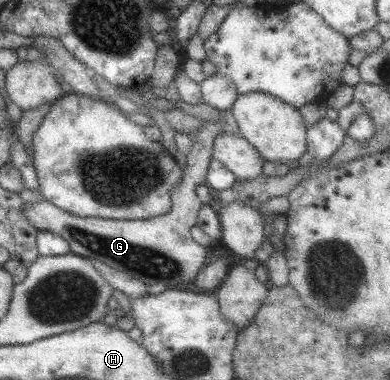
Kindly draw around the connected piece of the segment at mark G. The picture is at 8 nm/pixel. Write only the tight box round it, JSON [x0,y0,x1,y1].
[22,112,223,289]

